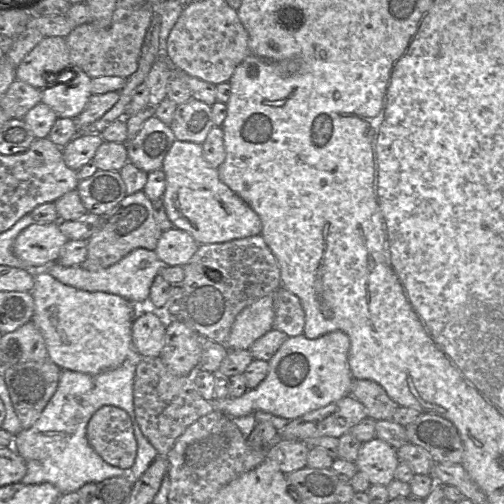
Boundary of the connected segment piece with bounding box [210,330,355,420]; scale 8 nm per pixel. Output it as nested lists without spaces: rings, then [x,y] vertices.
[[[336,330],[315,339],[304,334],[288,337],[275,355],[268,361],[266,378],[241,397],[214,399],[210,401],[215,411],[235,419],[257,411],[292,420],[311,411],[323,408],[350,395],[355,379],[349,364],[350,337]]]

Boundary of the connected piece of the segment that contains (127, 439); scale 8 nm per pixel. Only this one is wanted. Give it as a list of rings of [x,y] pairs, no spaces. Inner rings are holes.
[[[111,405],[99,408],[88,422],[86,437],[106,463],[125,471],[133,466],[137,441],[131,419],[123,409]]]

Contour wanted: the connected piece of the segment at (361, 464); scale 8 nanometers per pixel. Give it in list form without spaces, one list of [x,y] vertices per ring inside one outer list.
[[[374,438],[362,443],[355,464],[364,473],[371,485],[387,486],[395,479],[399,464],[396,449],[387,442]]]

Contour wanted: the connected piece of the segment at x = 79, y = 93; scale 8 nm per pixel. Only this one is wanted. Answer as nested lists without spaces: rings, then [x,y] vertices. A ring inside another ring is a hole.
[[[78,67],[65,71],[68,74],[61,72],[55,75],[56,83],[53,83],[52,76],[47,76],[52,85],[41,90],[41,102],[48,105],[58,118],[75,119],[92,95],[91,78]]]

